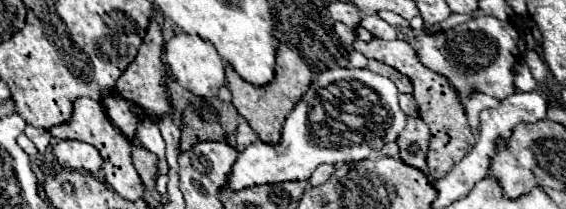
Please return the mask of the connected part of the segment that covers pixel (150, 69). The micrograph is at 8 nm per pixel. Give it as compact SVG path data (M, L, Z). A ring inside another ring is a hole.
M151 19L151 25L147 29L147 35L143 39L143 45L141 45L137 57L125 69L125 73L117 79L117 85L115 85L117 93L121 93L125 99L133 101L135 105L141 105L151 117L163 115L171 107L169 91L167 91L167 85L165 85L165 75L167 73L165 73L165 65L163 65L163 45L165 45L163 31L157 25L157 21Z

